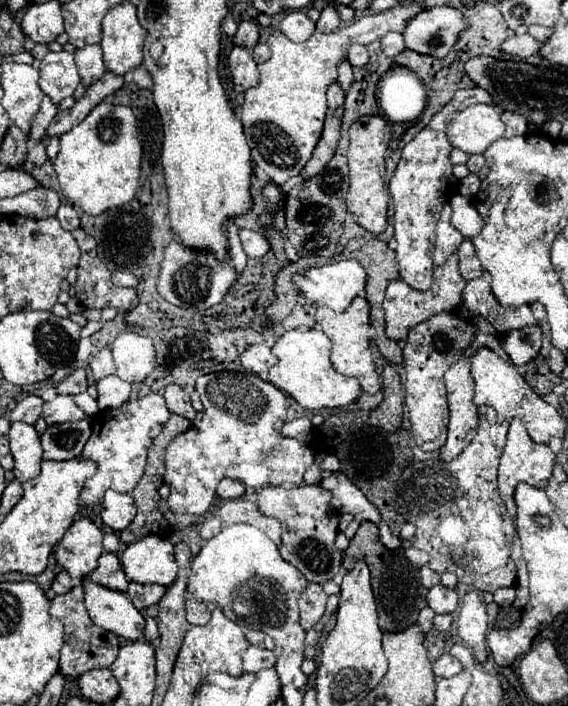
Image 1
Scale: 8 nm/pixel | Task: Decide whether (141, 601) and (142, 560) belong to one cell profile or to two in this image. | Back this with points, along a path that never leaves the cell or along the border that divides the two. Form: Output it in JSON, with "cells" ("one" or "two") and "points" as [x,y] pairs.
{"cells":"two","points":[[129,582],[156,584],[162,585],[162,587],[165,588]]}

